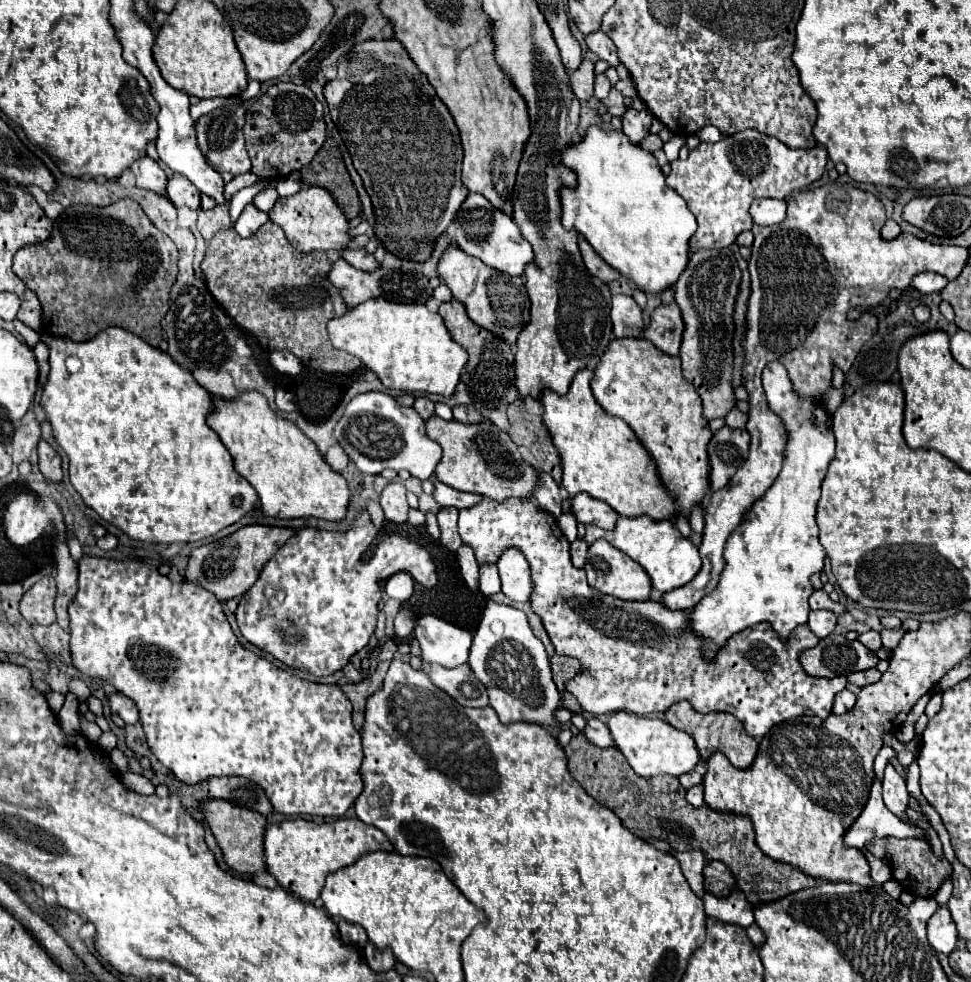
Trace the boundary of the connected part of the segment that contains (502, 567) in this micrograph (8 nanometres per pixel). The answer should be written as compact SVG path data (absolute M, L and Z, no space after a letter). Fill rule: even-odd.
M516 547L506 549L498 559L498 571L502 579L502 593L516 603L530 603L534 581L526 557Z

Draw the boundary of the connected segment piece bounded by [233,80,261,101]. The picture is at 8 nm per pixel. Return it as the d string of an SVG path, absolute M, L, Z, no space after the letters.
M250 80L248 87L242 93L240 93L240 95L235 95L233 97L238 97L243 101L247 101L257 97L258 95L260 95L260 93L261 83L255 80Z

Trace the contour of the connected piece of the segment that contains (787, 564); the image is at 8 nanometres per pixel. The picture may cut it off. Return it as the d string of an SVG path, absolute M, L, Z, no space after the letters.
M778 361L766 365L762 383L770 409L782 417L788 431L786 457L774 485L754 503L744 523L726 541L726 569L718 587L692 609L690 627L706 639L706 653L714 653L730 635L762 621L772 623L778 637L786 641L808 619L808 597L814 591L810 575L822 569L826 557L818 541L816 507L820 483L834 459L830 415L824 405L798 399L786 369Z

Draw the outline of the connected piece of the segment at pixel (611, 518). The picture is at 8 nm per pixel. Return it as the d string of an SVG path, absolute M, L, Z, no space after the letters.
M578 493L570 499L570 511L584 525L596 525L602 529L614 529L618 513L604 501L594 499L586 493Z

